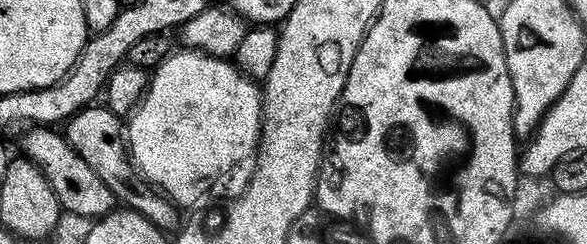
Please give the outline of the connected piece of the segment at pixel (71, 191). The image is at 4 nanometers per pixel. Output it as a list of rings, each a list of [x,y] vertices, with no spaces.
[[[56,128],[27,129],[20,141],[20,152],[41,168],[47,183],[51,183],[51,191],[55,191],[57,202],[61,204],[66,214],[74,213],[77,217],[96,219],[106,217],[107,214],[113,212],[115,198],[111,187],[107,187],[107,183],[103,183],[103,179],[99,179],[99,175],[95,175],[95,171],[91,171],[91,167],[87,167],[83,159],[79,159],[71,143],[67,143],[67,139]]]

